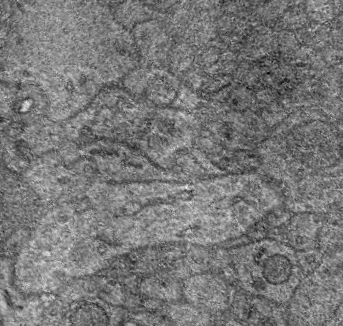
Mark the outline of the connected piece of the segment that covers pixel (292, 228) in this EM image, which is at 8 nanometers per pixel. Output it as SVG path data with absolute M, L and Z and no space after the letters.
M315 213L293 214L286 225L288 244L296 251L318 247L318 233L324 223L324 216Z

